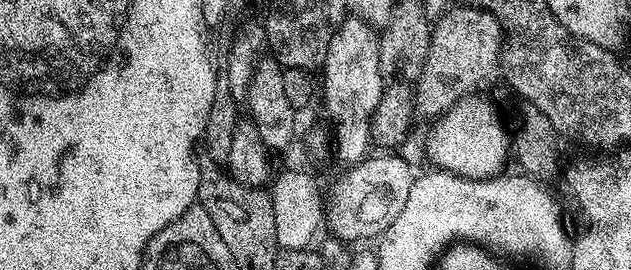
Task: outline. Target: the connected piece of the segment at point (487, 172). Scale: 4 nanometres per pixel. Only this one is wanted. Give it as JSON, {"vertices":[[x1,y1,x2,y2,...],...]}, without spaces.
{"vertices":[[469,93,440,115,433,125,426,141,426,153,433,168,474,181,490,180,505,170,512,141,495,105,488,98,480,93]]}

